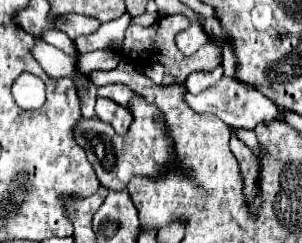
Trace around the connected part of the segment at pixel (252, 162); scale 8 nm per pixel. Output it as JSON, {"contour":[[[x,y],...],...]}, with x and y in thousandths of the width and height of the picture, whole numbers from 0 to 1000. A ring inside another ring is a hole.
{"contour":[[[778,560],[762,568],[762,613],[785,658],[798,667],[798,708],[811,733],[811,807],[818,807],[818,840],[831,864],[851,864],[858,848],[858,782],[851,782],[851,733],[858,733],[858,667],[844,650],[844,634],[831,626],[831,609],[818,609],[805,584],[791,584]]]}

